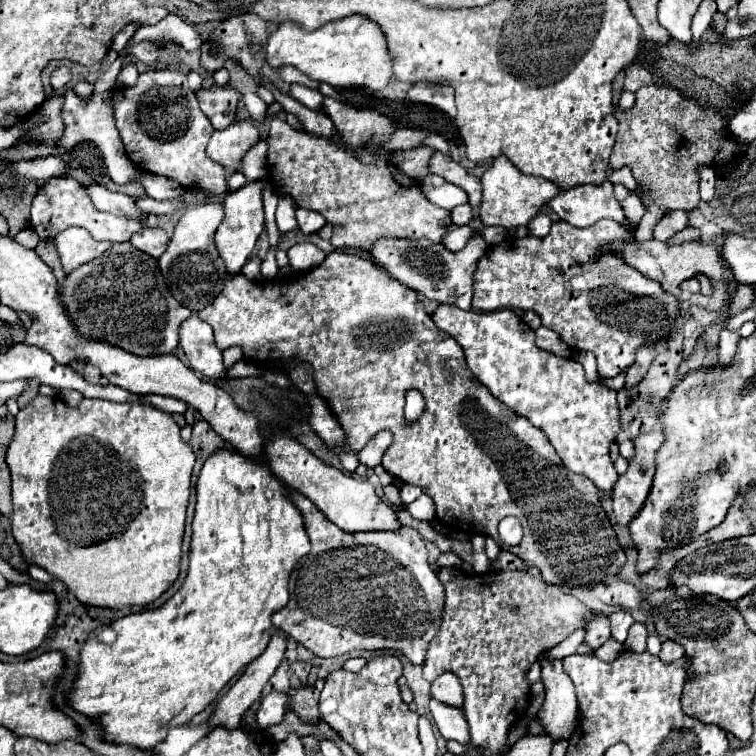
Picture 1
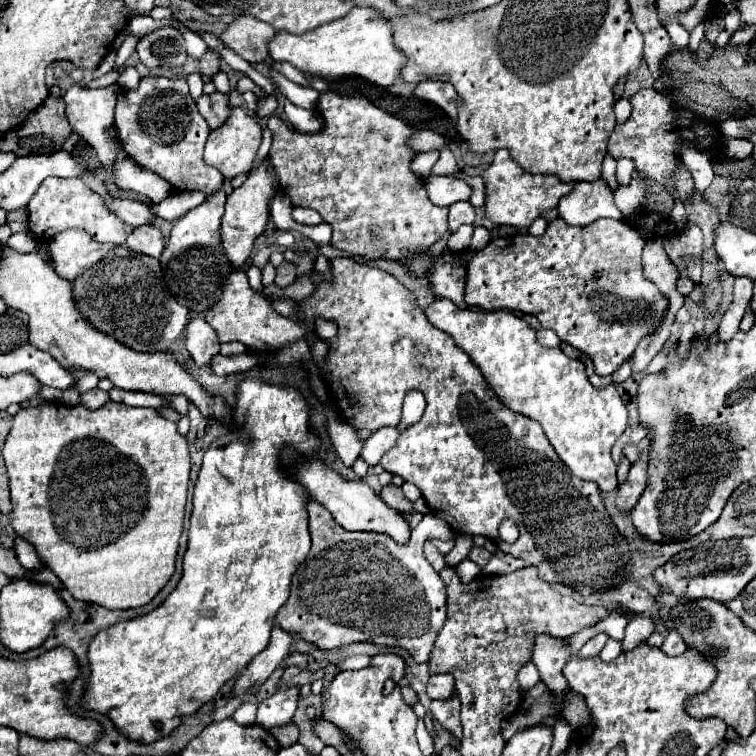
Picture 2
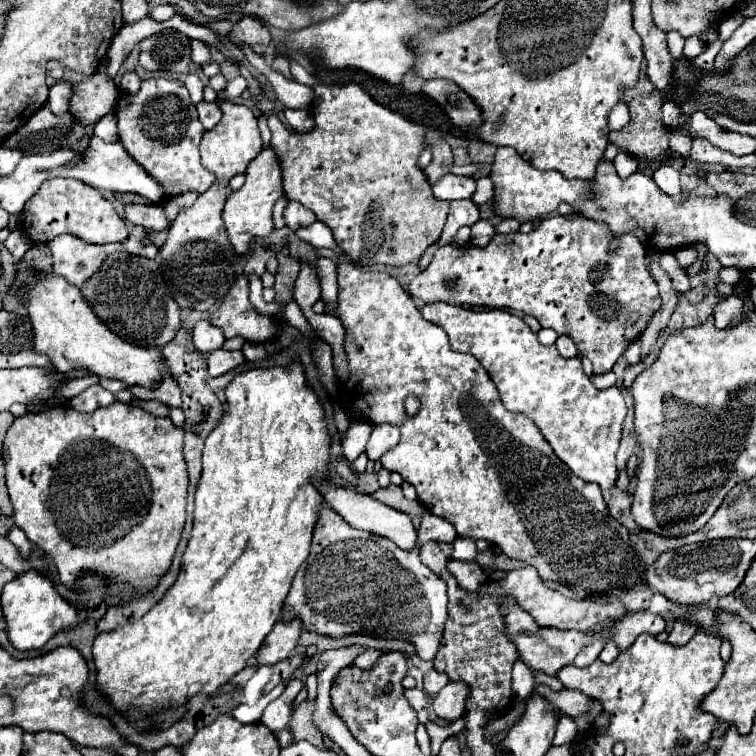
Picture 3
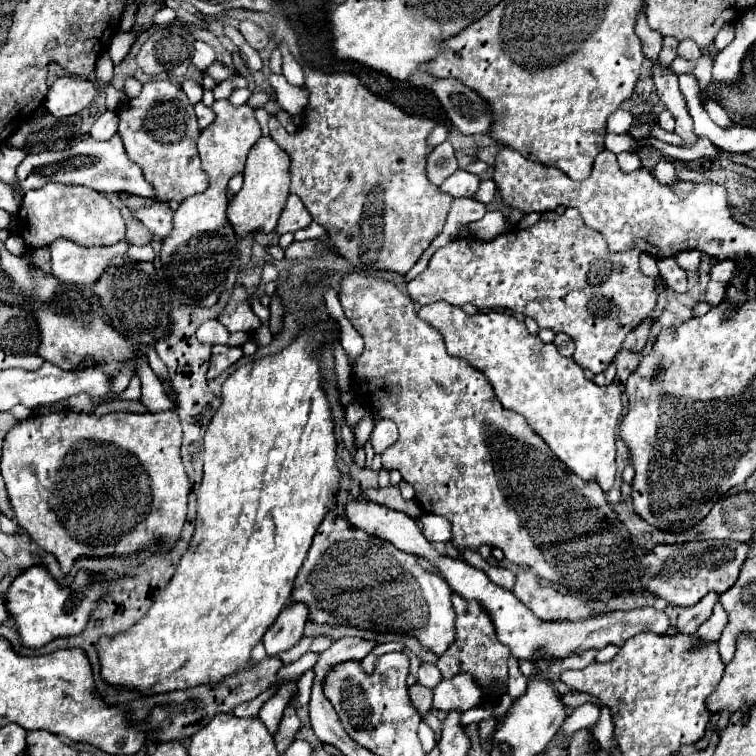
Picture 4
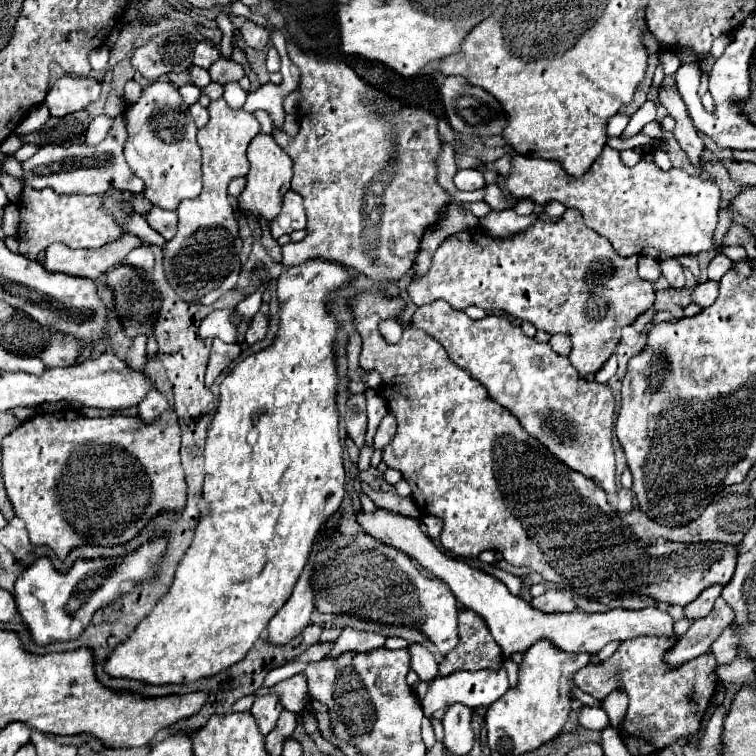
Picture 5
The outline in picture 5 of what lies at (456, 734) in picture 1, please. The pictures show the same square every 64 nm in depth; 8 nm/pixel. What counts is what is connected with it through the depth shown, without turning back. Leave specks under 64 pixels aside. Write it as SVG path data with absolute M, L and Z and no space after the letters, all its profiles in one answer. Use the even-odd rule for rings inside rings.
M504 666L498 670L498 672L494 672L494 670L490 670L490 672L464 672L464 670L460 670L460 672L454 672L454 674L450 674L450 676L446 676L446 678L438 678L438 680L432 680L430 682L430 686L428 686L428 694L426 694L426 698L422 700L422 708L424 708L424 716L432 716L436 710L440 710L440 708L448 708L448 706L452 706L452 704L464 704L464 706L468 706L468 708L478 708L478 706L490 706L490 704L494 704L502 694L506 694L506 690L508 690L508 678L506 678L506 670L504 670Z

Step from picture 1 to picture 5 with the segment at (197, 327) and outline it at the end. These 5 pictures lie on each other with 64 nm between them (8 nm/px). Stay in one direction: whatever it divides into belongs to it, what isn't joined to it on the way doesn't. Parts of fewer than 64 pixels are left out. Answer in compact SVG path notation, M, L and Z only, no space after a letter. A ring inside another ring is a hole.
M214 310L198 330L202 338L220 338L224 342L236 342L236 326L232 324L232 310Z

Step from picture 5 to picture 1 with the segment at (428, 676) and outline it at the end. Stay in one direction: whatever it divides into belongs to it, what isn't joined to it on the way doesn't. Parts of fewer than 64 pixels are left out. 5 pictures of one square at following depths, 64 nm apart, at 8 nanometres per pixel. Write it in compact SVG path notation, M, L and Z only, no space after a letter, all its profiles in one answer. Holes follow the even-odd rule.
M446 672L442 676L438 676L434 682L432 682L432 690L430 690L432 698L444 702L444 704L450 704L454 708L462 708L464 706L464 694L462 694L462 684L458 680L456 674L452 672Z

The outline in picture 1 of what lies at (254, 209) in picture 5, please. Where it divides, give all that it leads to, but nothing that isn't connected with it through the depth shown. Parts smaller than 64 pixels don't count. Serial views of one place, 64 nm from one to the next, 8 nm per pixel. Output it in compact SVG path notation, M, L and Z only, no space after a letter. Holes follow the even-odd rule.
M258 180L258 182L250 182L246 186L242 186L236 192L228 192L228 196L224 198L224 220L220 222L214 242L216 248L226 264L226 270L230 276L238 274L242 270L242 266L246 264L246 260L250 258L258 236L264 230L264 210L262 210L262 186L266 182Z

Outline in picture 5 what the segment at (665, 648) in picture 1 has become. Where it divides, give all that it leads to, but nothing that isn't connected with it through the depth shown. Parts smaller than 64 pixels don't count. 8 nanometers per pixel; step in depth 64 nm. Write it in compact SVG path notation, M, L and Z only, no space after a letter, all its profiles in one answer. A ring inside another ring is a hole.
M720 586L706 588L694 602L690 602L688 606L684 606L684 618L698 620L702 616L708 616L710 614L710 608L714 606L714 600L720 596L720 592L722 592Z

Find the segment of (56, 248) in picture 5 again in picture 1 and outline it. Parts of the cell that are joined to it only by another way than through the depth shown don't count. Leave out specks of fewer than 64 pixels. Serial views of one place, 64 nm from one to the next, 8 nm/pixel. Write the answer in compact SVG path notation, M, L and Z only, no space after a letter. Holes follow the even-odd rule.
M68 228L64 232L60 232L54 238L58 252L60 252L60 260L64 266L64 272L72 272L74 268L94 260L96 256L100 256L102 252L106 252L112 244L110 242L98 242L90 236L90 232L86 232L84 228Z

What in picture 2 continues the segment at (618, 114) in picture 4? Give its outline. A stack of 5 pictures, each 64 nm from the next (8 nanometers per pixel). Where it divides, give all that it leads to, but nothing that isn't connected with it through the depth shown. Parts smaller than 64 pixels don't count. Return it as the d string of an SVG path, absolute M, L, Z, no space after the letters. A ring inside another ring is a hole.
M620 98L620 100L616 102L616 106L614 106L614 112L616 112L616 120L618 120L618 124L620 124L622 120L626 120L626 118L630 116L630 112L632 112L630 98Z

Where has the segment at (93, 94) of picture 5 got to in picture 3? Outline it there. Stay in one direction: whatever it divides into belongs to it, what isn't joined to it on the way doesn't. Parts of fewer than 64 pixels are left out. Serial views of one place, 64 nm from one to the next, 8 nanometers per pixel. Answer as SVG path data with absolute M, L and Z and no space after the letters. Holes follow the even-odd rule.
M58 82L50 88L50 96L48 96L48 106L52 108L54 114L64 114L68 112L68 98L70 98L72 86Z

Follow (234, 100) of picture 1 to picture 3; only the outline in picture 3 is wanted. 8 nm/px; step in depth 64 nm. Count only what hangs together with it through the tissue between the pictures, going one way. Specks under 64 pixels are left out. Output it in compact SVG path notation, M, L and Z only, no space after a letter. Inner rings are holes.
M202 100L202 102L196 104L196 108L198 108L198 114L200 114L200 122L204 124L206 130L214 128L220 122L220 118L222 118L222 110L218 108L218 102Z

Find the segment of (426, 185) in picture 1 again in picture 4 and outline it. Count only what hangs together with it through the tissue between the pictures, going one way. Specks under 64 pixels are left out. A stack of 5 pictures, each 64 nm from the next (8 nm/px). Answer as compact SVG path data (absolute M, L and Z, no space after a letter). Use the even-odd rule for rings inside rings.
M456 170L452 176L444 180L444 184L438 186L440 192L450 194L452 198L464 198L464 196L474 196L478 190L480 178L474 174L468 174L466 170Z

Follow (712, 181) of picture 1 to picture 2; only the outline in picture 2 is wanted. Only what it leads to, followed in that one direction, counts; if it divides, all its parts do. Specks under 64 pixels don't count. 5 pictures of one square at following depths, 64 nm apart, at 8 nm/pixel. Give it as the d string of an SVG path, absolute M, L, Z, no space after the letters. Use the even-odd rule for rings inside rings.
M682 144L682 160L692 170L692 176L696 180L696 192L704 194L714 180L714 170L712 170L710 158L706 154L700 154L692 144Z

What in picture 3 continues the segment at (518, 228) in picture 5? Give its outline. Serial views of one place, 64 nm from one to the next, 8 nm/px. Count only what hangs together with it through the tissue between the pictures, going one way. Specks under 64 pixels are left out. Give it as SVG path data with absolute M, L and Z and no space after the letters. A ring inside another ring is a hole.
M480 220L474 224L474 246L486 246L494 236L494 226L488 220Z

